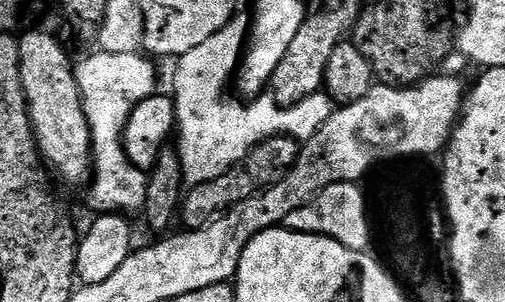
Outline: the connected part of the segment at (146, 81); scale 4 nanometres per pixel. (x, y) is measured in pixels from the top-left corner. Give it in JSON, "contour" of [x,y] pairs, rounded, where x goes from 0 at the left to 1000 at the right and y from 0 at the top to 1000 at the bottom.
{"contour":[[[194,166],[190,179],[172,185],[149,222],[152,291],[184,470],[180,603],[174,609],[176,672],[192,705],[279,705],[285,702],[291,666],[295,583],[251,520],[248,417],[263,354],[281,341],[293,315],[305,311],[311,235],[279,175],[261,182]]]}

